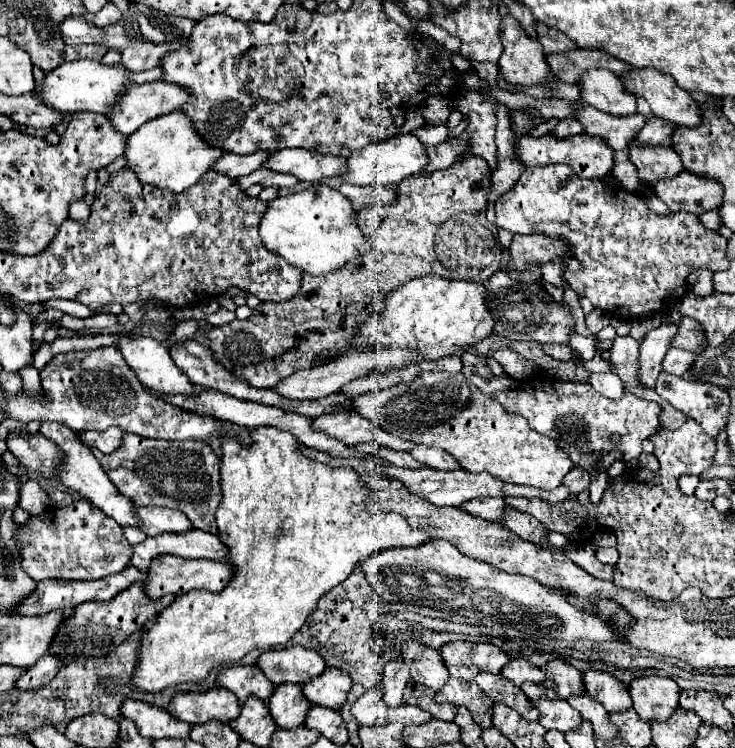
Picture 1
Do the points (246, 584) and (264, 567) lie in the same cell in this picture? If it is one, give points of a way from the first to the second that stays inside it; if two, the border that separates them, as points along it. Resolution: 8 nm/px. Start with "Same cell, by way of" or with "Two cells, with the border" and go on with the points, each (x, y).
Same cell, by way of (259, 579)

